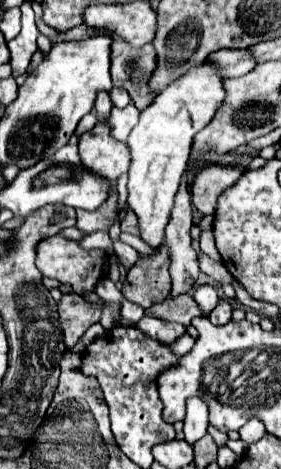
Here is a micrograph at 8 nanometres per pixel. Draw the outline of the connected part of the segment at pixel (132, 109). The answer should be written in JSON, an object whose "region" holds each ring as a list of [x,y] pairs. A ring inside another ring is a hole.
{"region":[[[128,104],[126,108],[112,108],[112,112],[110,112],[110,116],[108,116],[108,120],[106,120],[106,124],[110,124],[110,132],[112,132],[112,136],[116,138],[116,140],[122,140],[122,142],[126,142],[126,138],[128,138],[128,134],[132,132],[132,128],[136,126],[136,122],[138,122],[138,110],[136,110],[136,106],[134,104]]]}

